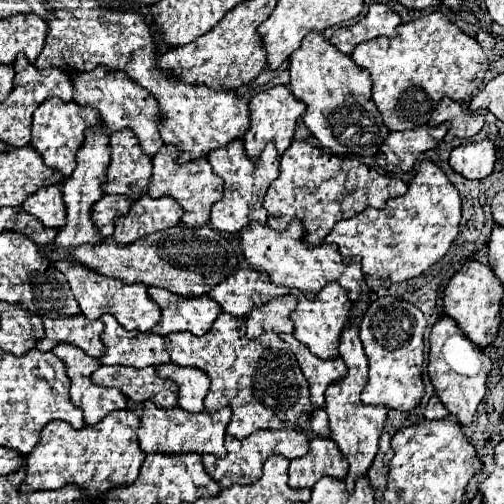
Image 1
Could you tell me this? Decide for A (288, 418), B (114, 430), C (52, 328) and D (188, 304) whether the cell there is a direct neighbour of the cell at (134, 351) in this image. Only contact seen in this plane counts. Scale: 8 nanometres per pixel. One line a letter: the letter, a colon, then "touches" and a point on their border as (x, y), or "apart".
A: touches (165, 349)
B: apart
C: touches (100, 338)
D: touches (157, 333)

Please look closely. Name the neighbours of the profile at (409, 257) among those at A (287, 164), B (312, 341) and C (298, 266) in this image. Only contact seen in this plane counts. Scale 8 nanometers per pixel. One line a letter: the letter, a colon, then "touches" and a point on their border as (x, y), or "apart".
A: touches (365, 209)
B: apart
C: touches (337, 248)

